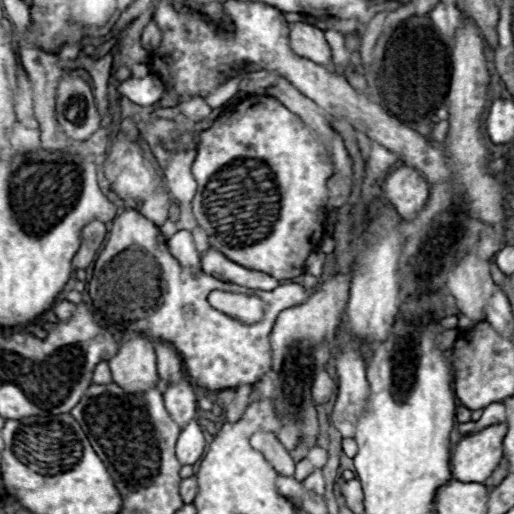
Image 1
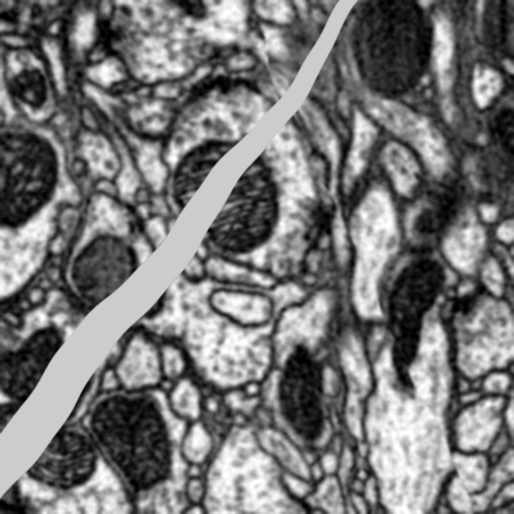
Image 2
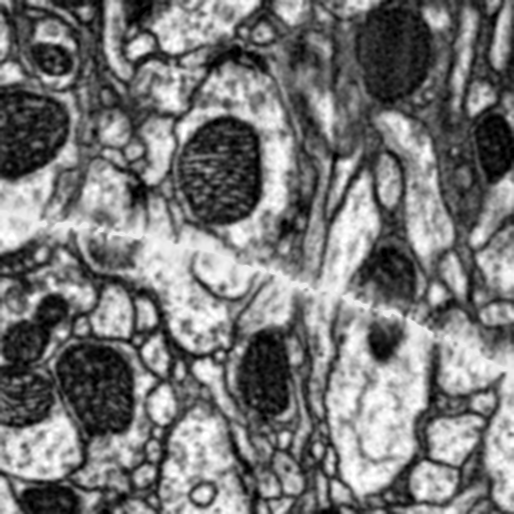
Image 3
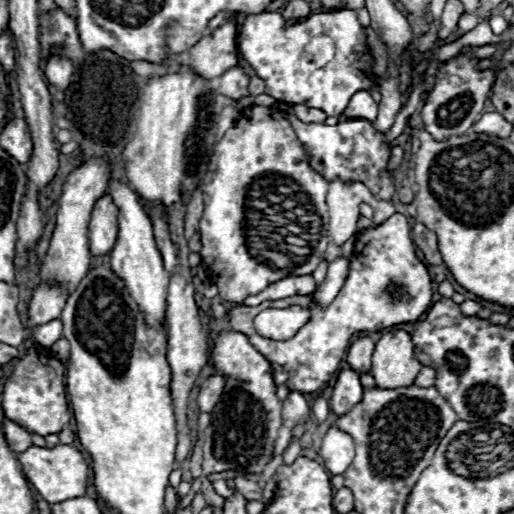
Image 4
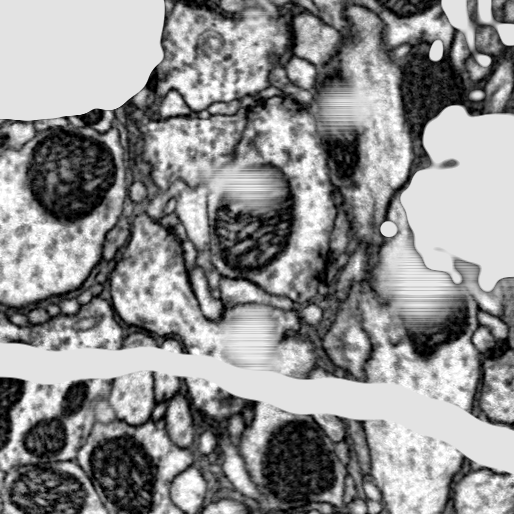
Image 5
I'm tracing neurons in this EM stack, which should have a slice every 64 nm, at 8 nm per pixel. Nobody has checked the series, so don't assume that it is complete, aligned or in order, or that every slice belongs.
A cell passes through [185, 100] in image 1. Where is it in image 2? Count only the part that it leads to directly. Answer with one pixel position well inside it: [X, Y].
[171, 91]

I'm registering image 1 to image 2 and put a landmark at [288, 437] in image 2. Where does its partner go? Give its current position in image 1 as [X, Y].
[276, 436]

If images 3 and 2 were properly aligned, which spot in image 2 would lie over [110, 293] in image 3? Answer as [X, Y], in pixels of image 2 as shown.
[132, 340]

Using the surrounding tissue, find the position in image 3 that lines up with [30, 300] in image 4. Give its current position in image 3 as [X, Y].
[458, 257]

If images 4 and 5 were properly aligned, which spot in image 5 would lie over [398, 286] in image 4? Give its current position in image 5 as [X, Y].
[141, 288]

